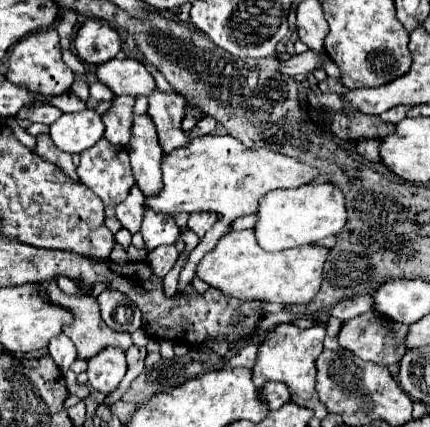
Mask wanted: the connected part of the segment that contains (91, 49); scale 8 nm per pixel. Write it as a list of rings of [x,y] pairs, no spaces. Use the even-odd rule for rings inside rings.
[[[87,19],[81,25],[81,29],[73,41],[73,47],[81,61],[101,65],[119,53],[121,39],[119,39],[119,33],[115,29],[111,29],[107,23]]]

